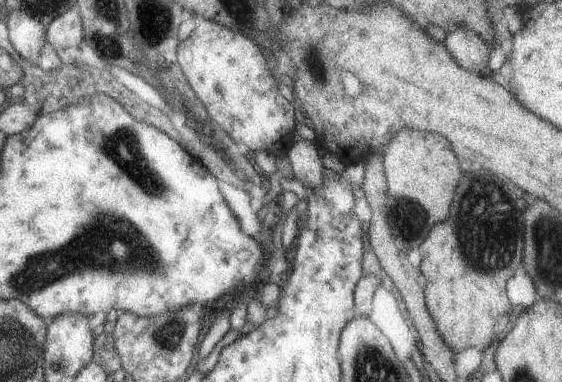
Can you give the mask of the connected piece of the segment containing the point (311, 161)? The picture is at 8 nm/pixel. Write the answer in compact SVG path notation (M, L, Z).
M313 141L293 142L285 156L290 162L294 179L312 189L323 183L325 168L321 163L321 150Z

